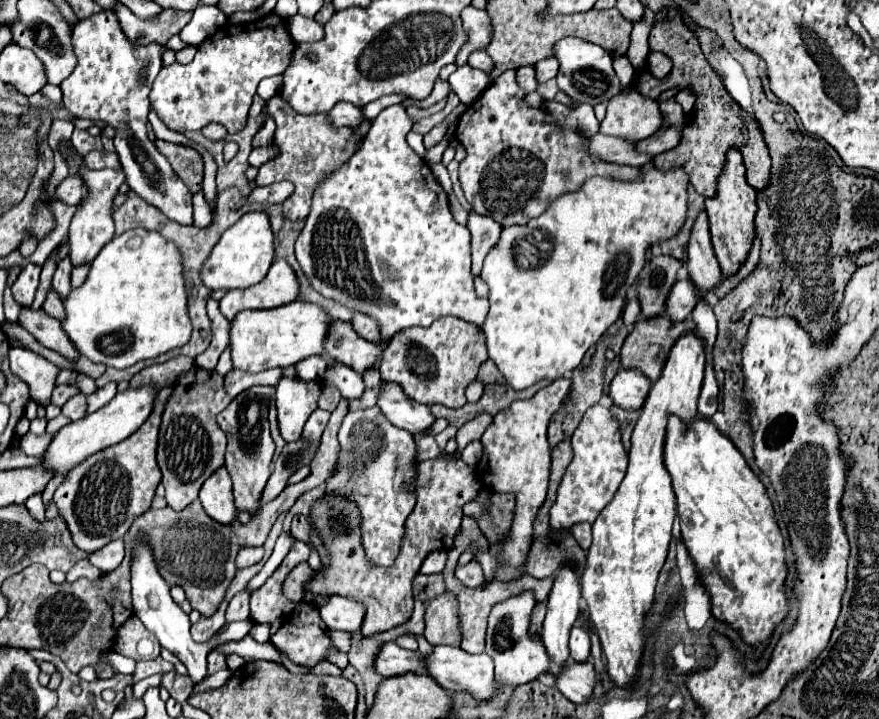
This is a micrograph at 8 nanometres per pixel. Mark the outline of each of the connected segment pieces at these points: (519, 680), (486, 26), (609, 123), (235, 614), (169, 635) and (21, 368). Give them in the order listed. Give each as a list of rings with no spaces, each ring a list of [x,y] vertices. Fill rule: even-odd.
[[[525,591],[517,597],[511,597],[507,601],[497,603],[491,609],[489,615],[489,627],[487,627],[487,645],[485,653],[493,657],[495,661],[495,677],[501,685],[523,685],[529,681],[535,681],[539,675],[549,671],[549,657],[545,653],[545,647],[541,639],[529,637],[529,617],[535,607],[535,597],[531,591]]]
[[[469,5],[469,7],[463,9],[461,19],[463,19],[465,31],[469,33],[469,41],[463,45],[461,53],[456,57],[455,64],[457,66],[468,63],[468,57],[473,51],[485,49],[489,45],[491,33],[493,33],[493,27],[491,27],[491,21],[489,21],[487,11],[479,11],[473,5]]]
[[[619,93],[607,103],[607,117],[601,123],[603,135],[641,141],[651,137],[663,125],[657,101],[645,101],[639,93]]]
[[[245,590],[237,593],[226,610],[227,622],[247,620],[250,615],[250,594]]]
[[[137,541],[135,555],[133,555],[133,565],[131,565],[131,585],[133,585],[133,607],[135,615],[143,621],[143,625],[157,635],[161,647],[169,649],[173,655],[179,657],[179,661],[187,667],[188,676],[193,685],[201,683],[208,676],[207,673],[207,655],[213,647],[205,643],[195,643],[193,641],[190,629],[191,623],[189,615],[181,611],[181,607],[171,599],[169,595],[169,585],[165,585],[165,579],[157,573],[151,549],[145,547],[143,541]]]
[[[11,347],[9,359],[11,359],[11,371],[17,377],[21,377],[21,381],[25,381],[29,385],[31,399],[37,405],[47,407],[51,403],[55,379],[57,379],[61,369],[29,349]]]

